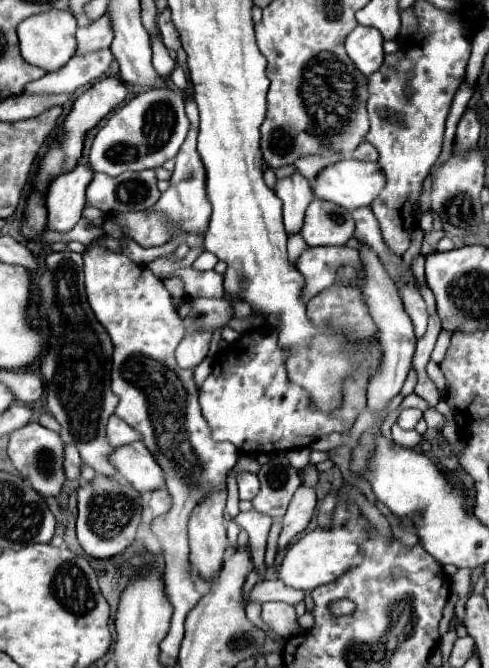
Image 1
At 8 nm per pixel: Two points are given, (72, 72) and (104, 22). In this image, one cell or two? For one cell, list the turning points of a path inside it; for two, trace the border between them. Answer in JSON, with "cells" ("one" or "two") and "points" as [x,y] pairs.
{"cells":"two","points":[[76,55],[82,55],[94,50],[101,50],[110,47]]}

